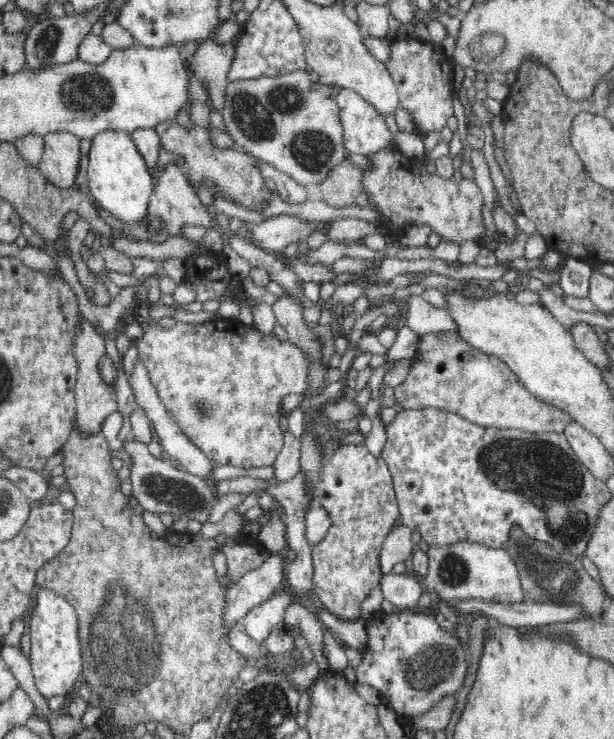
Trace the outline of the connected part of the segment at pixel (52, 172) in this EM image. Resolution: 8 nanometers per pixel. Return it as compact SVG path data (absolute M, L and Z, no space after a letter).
M48 132L43 138L44 146L39 171L57 187L76 187L74 180L80 160L80 140L66 132Z

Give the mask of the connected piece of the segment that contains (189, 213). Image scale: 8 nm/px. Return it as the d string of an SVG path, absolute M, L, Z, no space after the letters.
M169 162L158 175L159 179L153 185L147 212L161 219L162 225L169 235L181 236L181 228L185 224L202 226L206 229L217 225L216 219L212 218L202 205L198 195L196 195L196 191L194 191L194 186L190 184L186 176L180 171L176 162Z

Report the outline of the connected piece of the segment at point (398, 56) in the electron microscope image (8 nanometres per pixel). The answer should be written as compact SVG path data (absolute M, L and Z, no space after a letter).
M406 38L399 42L390 44L392 57L388 63L384 63L389 74L394 79L399 94L399 106L406 108L413 116L415 129L420 133L426 134L428 131L441 132L447 126L446 121L454 114L452 109L452 77L453 72L450 70L450 60L442 51L441 46L433 43L422 43L416 38Z

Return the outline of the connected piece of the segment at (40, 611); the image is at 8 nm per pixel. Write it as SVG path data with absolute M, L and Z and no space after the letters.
M36 589L33 608L27 619L30 633L29 661L38 692L47 700L52 696L73 693L82 680L81 644L79 644L78 614L64 598L47 589Z

